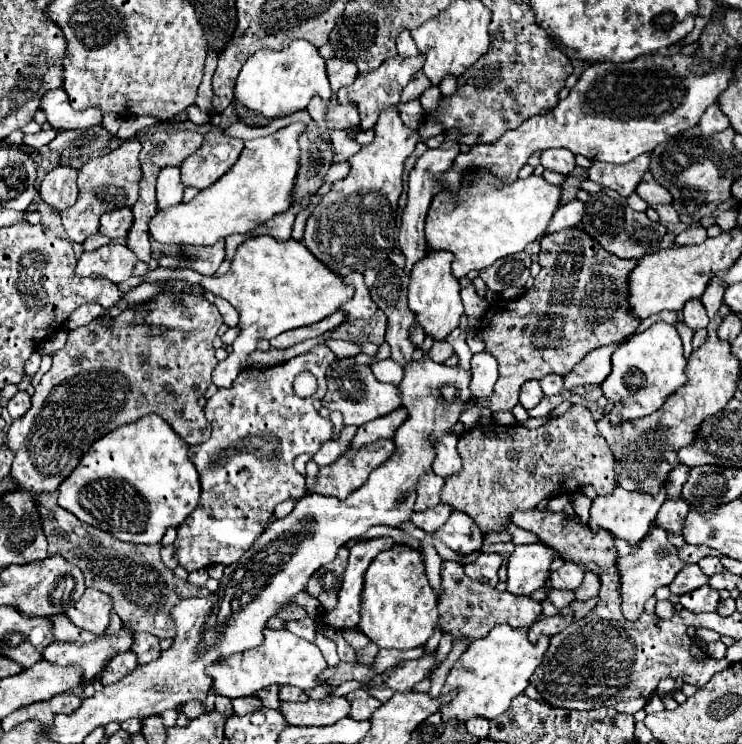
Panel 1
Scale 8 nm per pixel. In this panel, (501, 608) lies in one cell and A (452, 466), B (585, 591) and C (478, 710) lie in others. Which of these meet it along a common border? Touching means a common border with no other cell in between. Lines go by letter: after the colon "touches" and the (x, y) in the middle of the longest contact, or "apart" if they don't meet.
A: apart
B: apart
C: touches (497, 625)

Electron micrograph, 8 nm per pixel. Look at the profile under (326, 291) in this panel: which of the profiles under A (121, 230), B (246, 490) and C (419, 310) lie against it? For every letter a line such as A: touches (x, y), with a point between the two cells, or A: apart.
A: apart
B: touches (234, 379)
C: apart

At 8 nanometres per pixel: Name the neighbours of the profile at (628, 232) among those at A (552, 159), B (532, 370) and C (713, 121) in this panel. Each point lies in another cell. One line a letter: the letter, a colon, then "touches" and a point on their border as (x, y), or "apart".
A: apart
B: touches (604, 248)
C: apart

